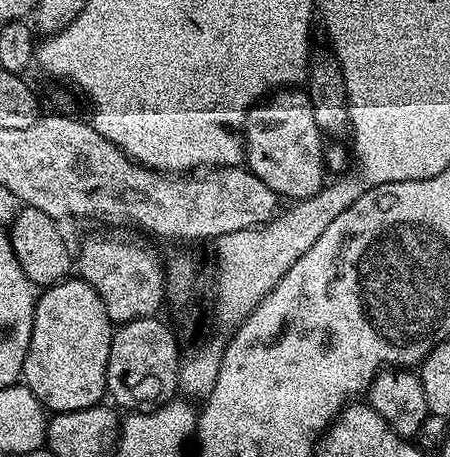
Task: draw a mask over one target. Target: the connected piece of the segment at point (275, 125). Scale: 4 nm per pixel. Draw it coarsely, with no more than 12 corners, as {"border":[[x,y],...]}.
{"border":[[307,91],[250,107],[244,162],[279,199],[328,182]]}

